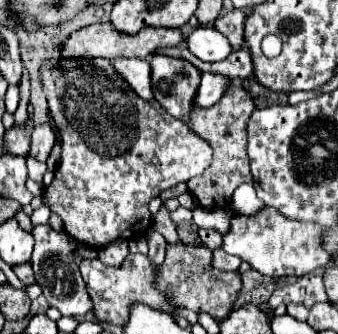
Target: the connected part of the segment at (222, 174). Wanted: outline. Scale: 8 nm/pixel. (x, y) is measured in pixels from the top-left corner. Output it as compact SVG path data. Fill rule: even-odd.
M232 84L228 92L210 108L198 108L190 114L192 128L196 130L198 136L208 140L212 146L212 164L196 178L188 180L188 192L198 200L200 206L204 208L228 208L232 202L232 194L236 186L242 182L252 182L252 172L250 172L250 162L246 154L248 146L248 120L250 114L254 112L254 100L238 84Z

